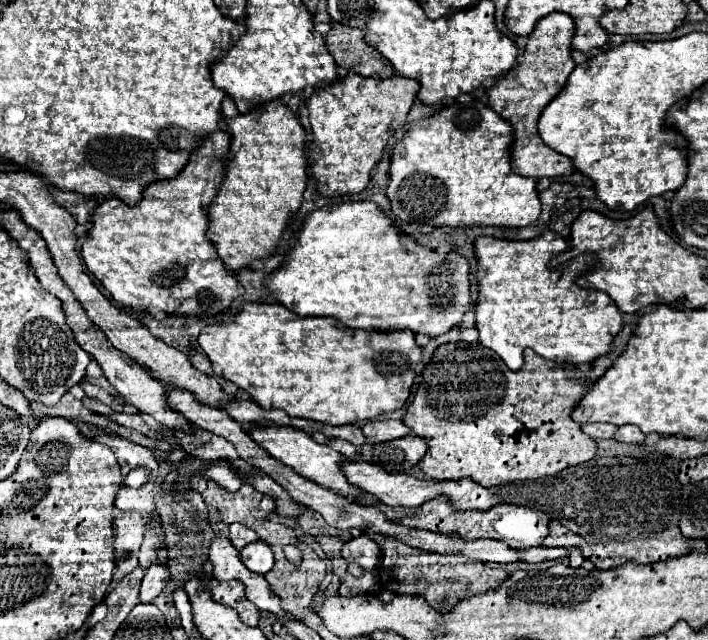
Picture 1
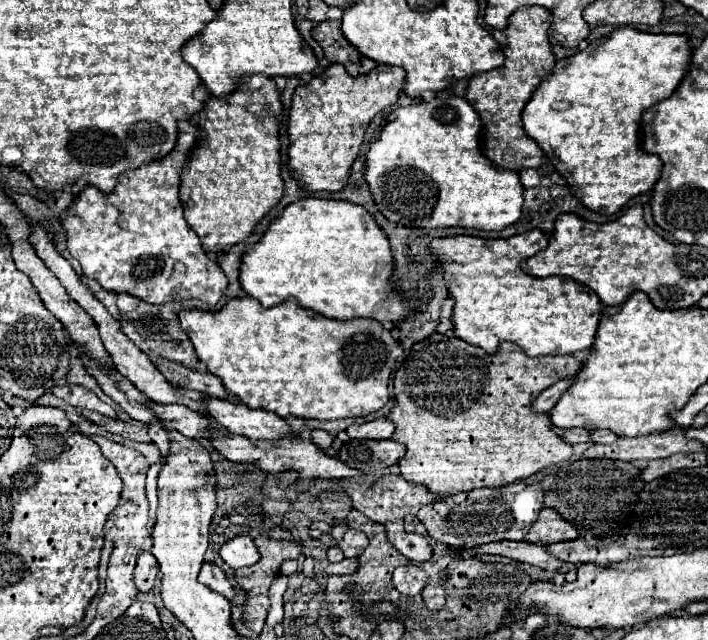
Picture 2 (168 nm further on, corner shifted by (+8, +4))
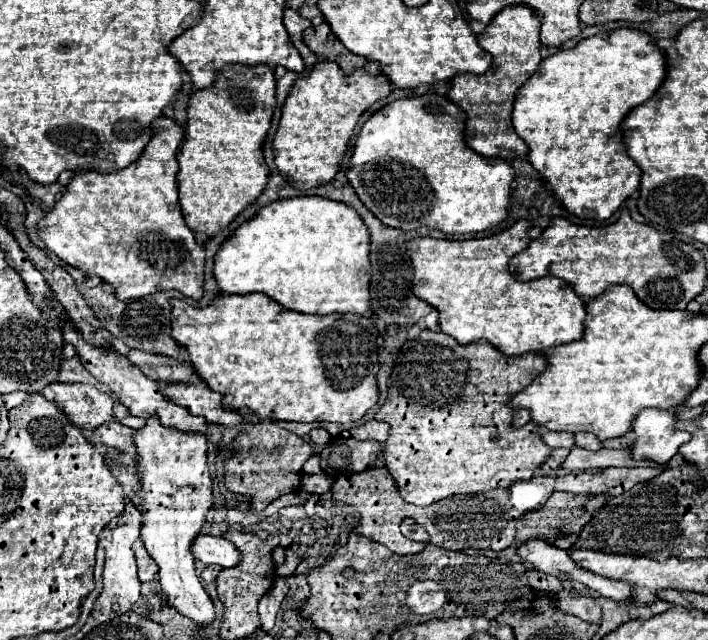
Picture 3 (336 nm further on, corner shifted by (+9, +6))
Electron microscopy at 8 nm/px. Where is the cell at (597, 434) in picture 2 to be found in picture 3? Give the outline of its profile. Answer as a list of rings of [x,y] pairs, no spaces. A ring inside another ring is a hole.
[[[574,434],[574,444],[588,450],[600,450],[602,442],[594,438],[594,434]]]

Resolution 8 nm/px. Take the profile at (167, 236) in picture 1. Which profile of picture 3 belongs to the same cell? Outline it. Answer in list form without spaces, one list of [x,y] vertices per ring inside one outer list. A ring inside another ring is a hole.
[[[158,118],[152,122],[152,138],[144,152],[124,170],[110,174],[76,172],[66,186],[62,198],[36,224],[40,240],[60,260],[84,274],[96,274],[114,288],[118,300],[140,298],[156,290],[180,290],[184,296],[200,300],[204,294],[204,248],[196,244],[192,230],[186,226],[178,204],[178,146],[184,130],[172,118]]]

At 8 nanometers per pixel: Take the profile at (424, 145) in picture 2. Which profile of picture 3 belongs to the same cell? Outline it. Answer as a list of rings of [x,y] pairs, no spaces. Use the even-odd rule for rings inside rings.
[[[428,92],[388,102],[364,122],[346,178],[364,206],[386,226],[400,230],[428,226],[444,234],[464,234],[492,228],[506,218],[514,170],[506,160],[486,158],[468,148],[464,142],[464,112],[446,96]]]

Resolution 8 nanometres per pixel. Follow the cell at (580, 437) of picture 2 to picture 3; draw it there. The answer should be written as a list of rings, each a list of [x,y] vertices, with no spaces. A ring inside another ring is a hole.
[[[542,430],[540,436],[544,438],[544,442],[546,442],[550,448],[560,448],[560,446],[570,448],[570,446],[574,444],[574,436],[568,434],[568,432],[550,432],[550,430],[544,432],[544,430]]]

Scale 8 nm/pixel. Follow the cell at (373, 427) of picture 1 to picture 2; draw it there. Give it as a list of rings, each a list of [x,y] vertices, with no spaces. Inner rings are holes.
[[[375,418],[371,422],[363,424],[351,424],[347,430],[349,438],[371,438],[371,440],[385,440],[391,438],[395,432],[395,426],[389,418]]]

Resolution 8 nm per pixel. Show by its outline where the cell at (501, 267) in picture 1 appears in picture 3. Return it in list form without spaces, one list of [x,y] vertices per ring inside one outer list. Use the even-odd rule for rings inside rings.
[[[516,220],[510,228],[480,238],[480,240],[436,240],[430,236],[414,238],[408,242],[408,256],[414,266],[414,280],[412,280],[412,294],[432,308],[438,310],[438,326],[444,334],[452,336],[460,344],[476,342],[478,338],[488,340],[506,356],[520,356],[526,352],[546,350],[550,346],[568,344],[572,340],[582,338],[584,330],[584,302],[578,294],[560,278],[544,276],[530,282],[518,282],[508,272],[508,262],[514,254],[522,252],[530,238],[528,238],[530,224],[526,220]]]

